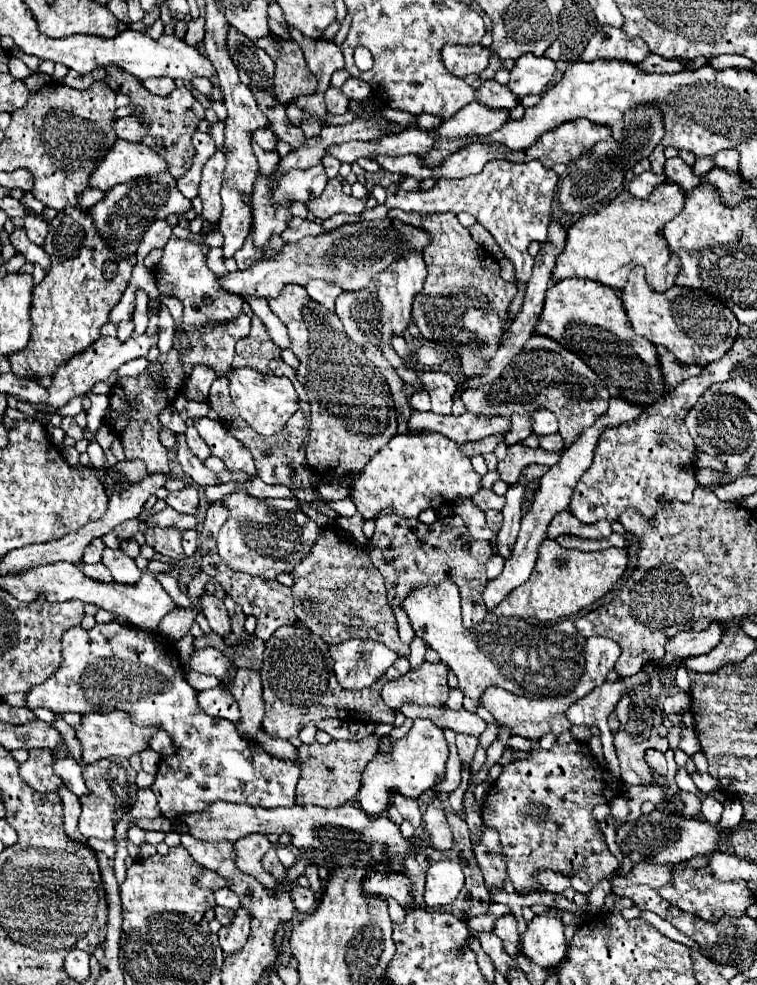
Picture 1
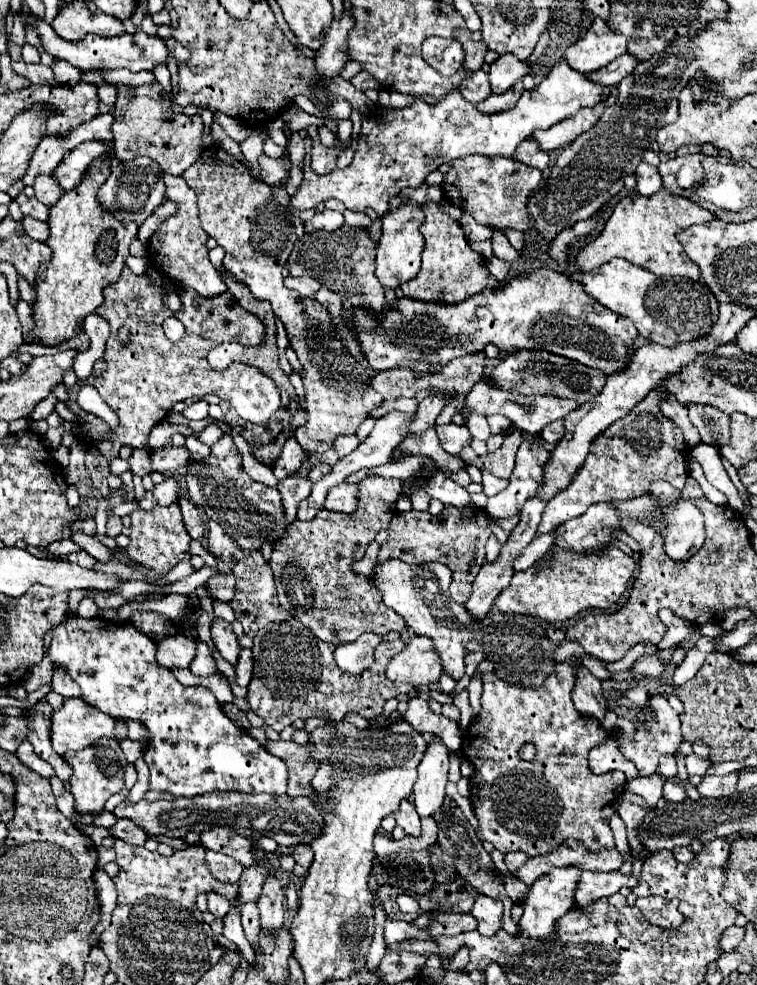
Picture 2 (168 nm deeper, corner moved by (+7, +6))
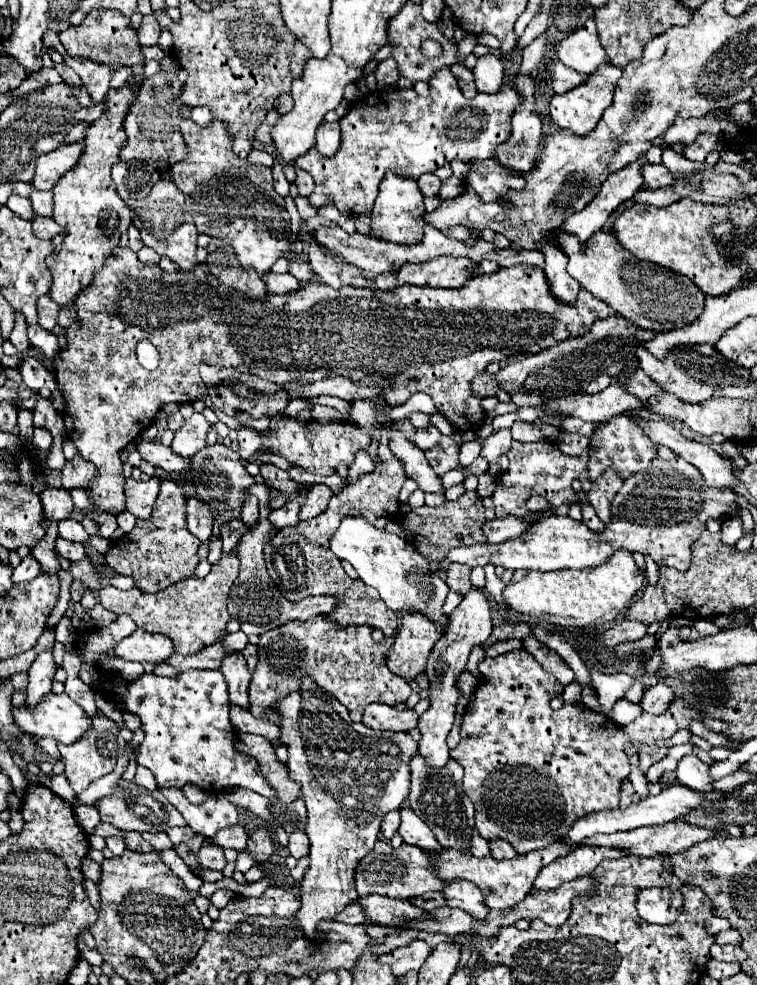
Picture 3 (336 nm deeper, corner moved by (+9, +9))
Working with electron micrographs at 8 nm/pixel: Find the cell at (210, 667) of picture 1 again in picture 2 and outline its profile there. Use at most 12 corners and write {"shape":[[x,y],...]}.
{"shape":[[184,634],[156,644],[164,668],[188,668],[196,640]]}

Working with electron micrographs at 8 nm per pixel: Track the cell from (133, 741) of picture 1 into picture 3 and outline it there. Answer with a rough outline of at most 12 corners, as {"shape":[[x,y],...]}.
{"shape":[[48,693],[14,721],[34,737],[76,743],[92,727],[66,693]]}

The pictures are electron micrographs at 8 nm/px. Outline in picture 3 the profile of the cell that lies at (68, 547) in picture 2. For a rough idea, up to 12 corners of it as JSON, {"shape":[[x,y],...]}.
{"shape":[[32,555],[14,569],[14,583],[30,581],[40,573],[40,565]]}

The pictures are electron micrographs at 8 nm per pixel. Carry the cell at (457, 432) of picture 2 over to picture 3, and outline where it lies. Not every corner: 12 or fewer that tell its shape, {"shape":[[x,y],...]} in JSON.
{"shape":[[428,425],[418,429],[418,437],[414,443],[428,451],[430,447],[438,445],[442,433]]}

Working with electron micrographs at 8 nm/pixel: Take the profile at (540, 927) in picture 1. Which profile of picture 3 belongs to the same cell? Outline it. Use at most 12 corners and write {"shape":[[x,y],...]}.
{"shape":[[578,847],[542,867],[530,893],[592,873],[616,849]]}

